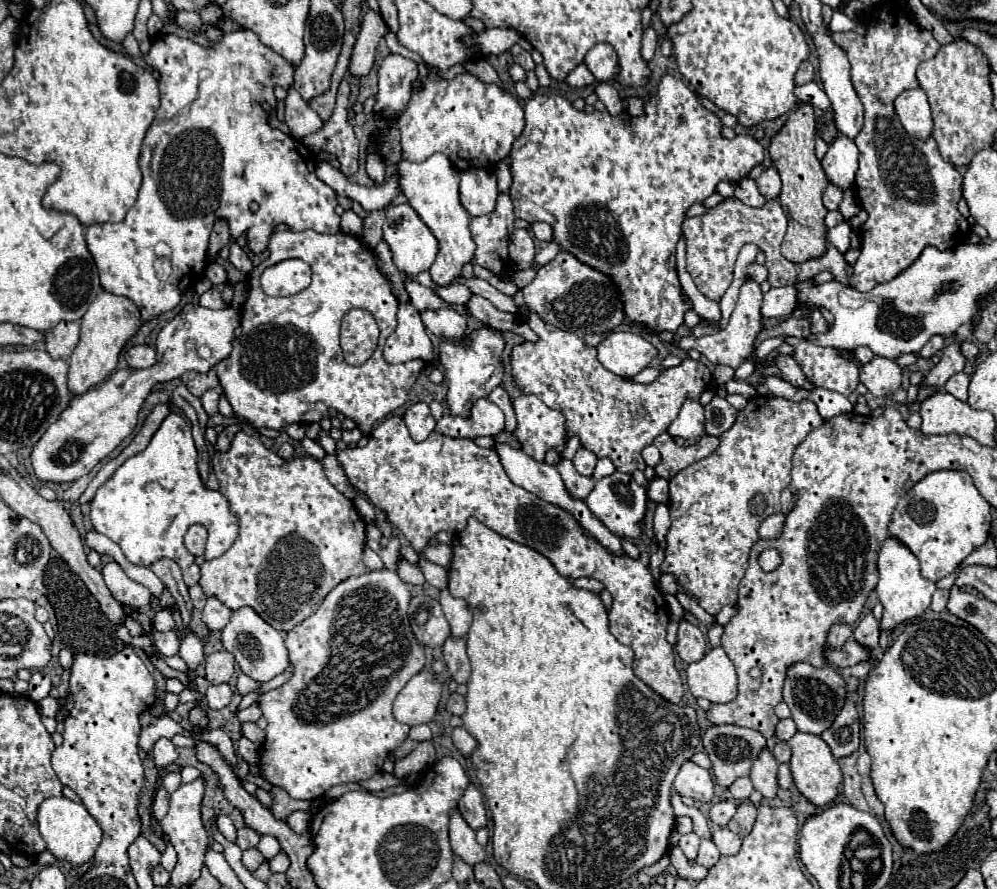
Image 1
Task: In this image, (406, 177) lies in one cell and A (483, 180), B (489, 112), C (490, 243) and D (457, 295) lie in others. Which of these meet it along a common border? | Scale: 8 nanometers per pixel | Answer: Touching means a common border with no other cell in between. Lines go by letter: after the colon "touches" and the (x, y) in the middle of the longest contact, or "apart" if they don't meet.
A: touches (459, 196)
B: touches (430, 156)
C: touches (472, 239)
D: touches (444, 285)

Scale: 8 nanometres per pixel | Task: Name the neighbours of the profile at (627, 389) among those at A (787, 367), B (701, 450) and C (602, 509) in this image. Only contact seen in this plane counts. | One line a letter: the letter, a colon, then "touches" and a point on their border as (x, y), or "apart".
A: apart
B: touches (658, 435)
C: touches (623, 472)

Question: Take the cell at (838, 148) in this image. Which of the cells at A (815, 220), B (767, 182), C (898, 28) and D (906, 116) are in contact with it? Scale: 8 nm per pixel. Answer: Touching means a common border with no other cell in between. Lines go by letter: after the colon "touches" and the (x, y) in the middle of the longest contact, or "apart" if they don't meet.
A: touches (824, 172)
B: apart
C: touches (858, 163)
D: apart

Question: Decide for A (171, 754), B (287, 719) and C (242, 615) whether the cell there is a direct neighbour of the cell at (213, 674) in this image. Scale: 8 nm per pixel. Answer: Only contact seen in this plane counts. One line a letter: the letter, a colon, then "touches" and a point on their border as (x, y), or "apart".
A: apart
B: apart
C: touches (233, 657)

